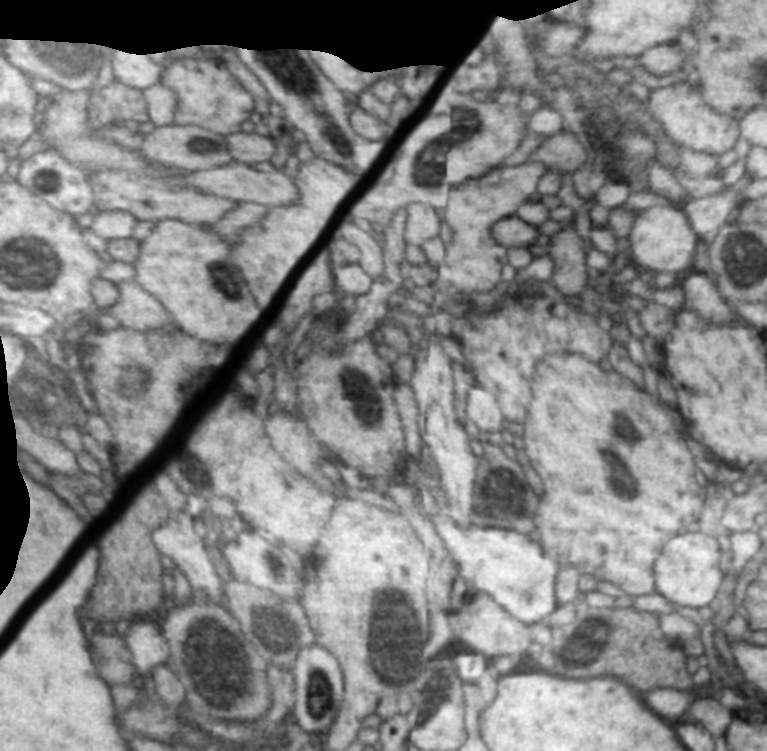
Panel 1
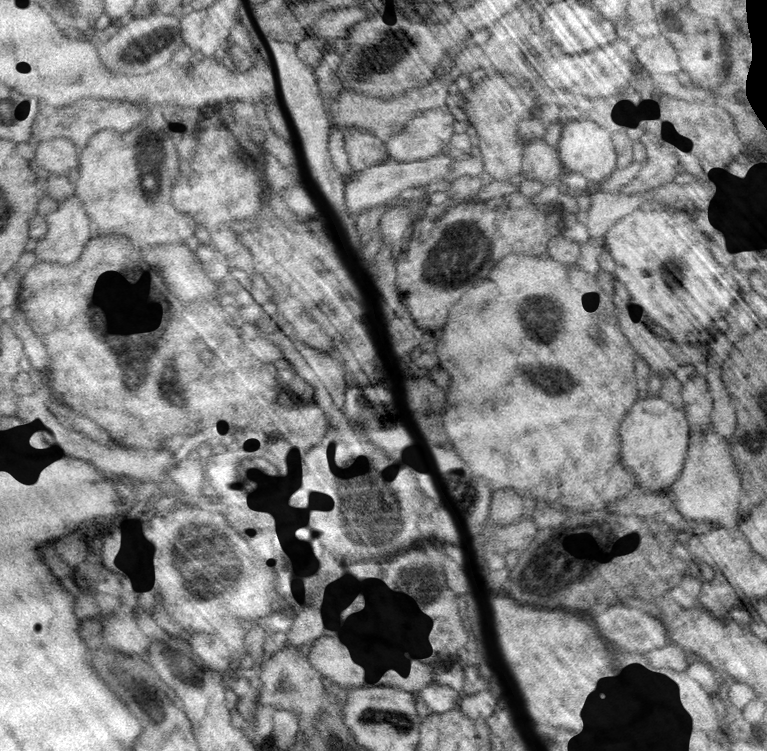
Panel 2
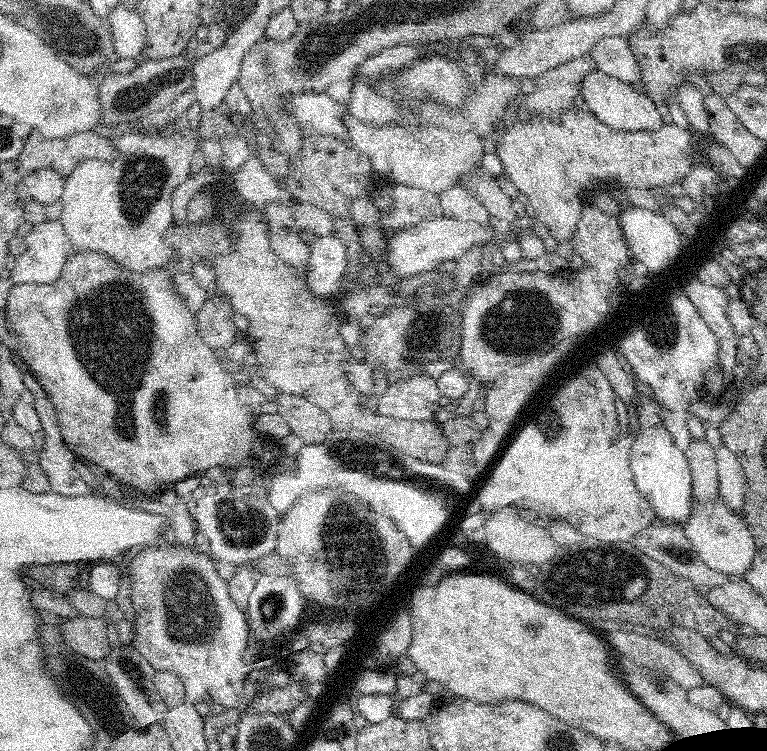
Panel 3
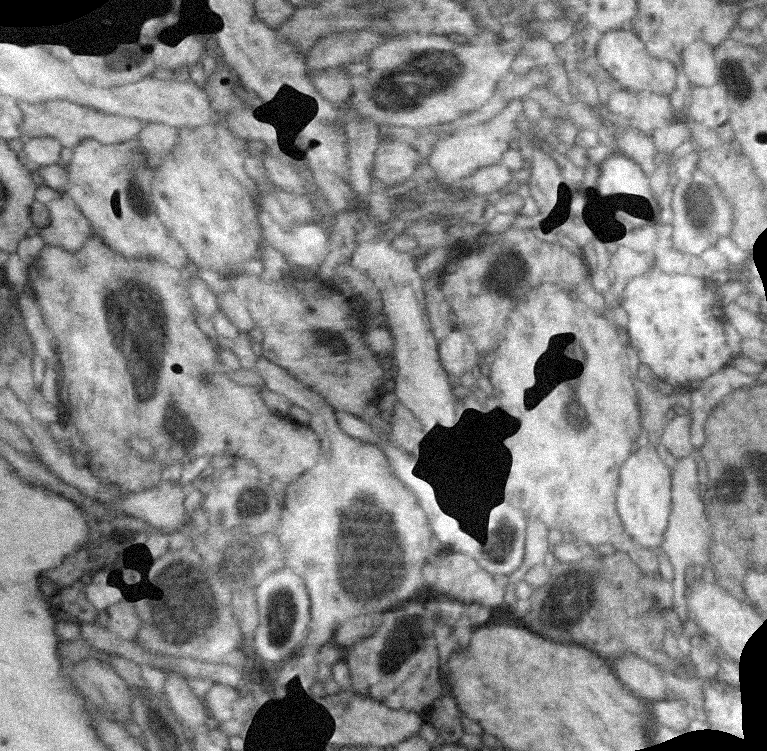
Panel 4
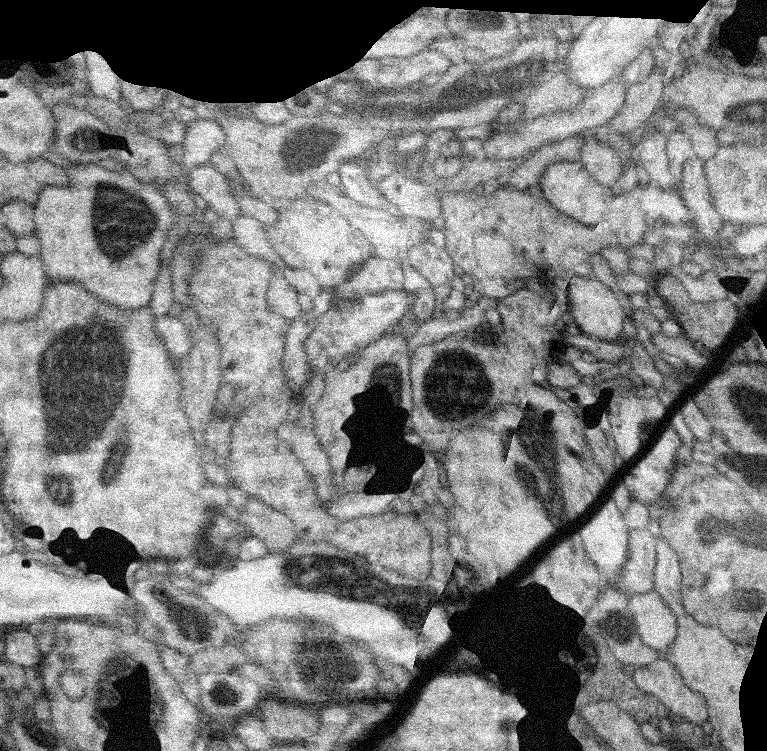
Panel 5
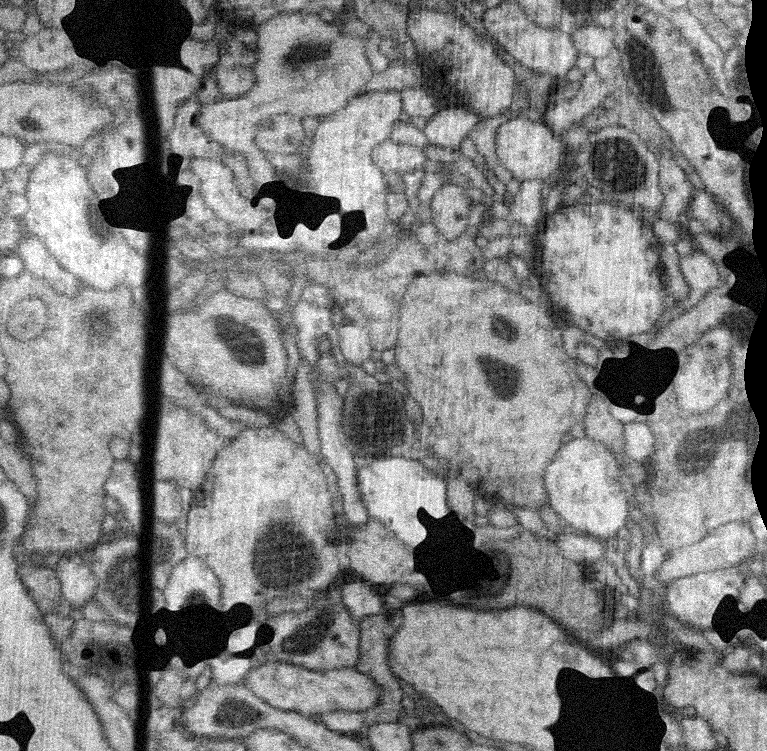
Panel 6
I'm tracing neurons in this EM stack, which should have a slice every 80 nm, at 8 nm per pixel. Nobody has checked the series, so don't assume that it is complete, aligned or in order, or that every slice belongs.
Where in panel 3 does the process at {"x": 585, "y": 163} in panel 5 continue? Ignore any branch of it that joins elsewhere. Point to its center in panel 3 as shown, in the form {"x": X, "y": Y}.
{"x": 612, "y": 57}

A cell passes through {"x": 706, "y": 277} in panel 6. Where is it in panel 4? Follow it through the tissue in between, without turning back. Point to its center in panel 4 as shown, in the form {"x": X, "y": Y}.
{"x": 751, "y": 326}

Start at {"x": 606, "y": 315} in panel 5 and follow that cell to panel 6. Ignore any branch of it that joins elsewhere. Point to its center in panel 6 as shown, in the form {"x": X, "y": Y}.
{"x": 528, "y": 149}

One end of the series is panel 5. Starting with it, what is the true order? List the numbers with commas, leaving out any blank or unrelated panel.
5, 3, 2, 4, 1, 6

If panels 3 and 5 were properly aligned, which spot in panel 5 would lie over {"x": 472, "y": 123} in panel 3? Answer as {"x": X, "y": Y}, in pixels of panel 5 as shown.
{"x": 436, "y": 207}

